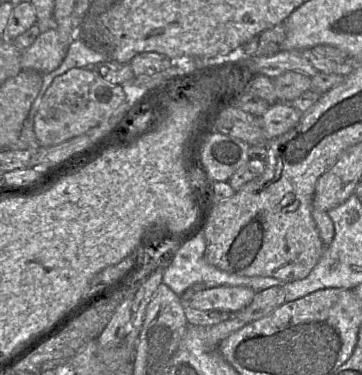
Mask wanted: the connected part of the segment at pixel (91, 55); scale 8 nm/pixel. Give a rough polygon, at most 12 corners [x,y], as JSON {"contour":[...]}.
{"contour":[[77,37],[54,71],[42,75],[28,117],[35,117],[53,80],[73,68],[92,68],[108,57]]}

